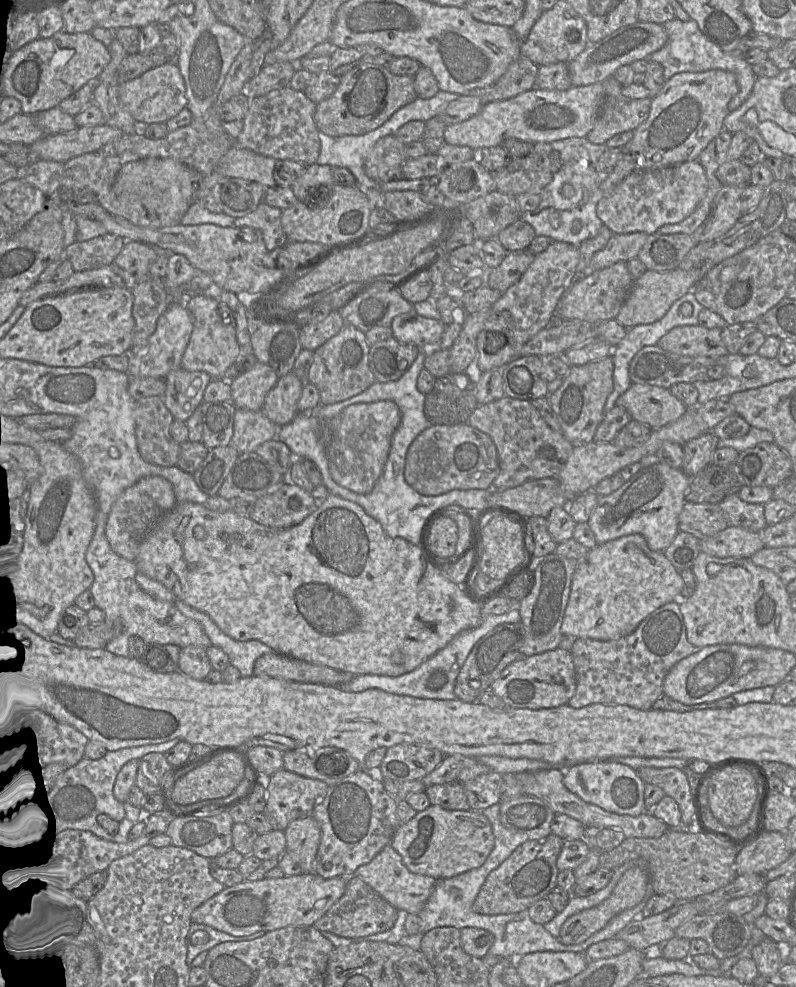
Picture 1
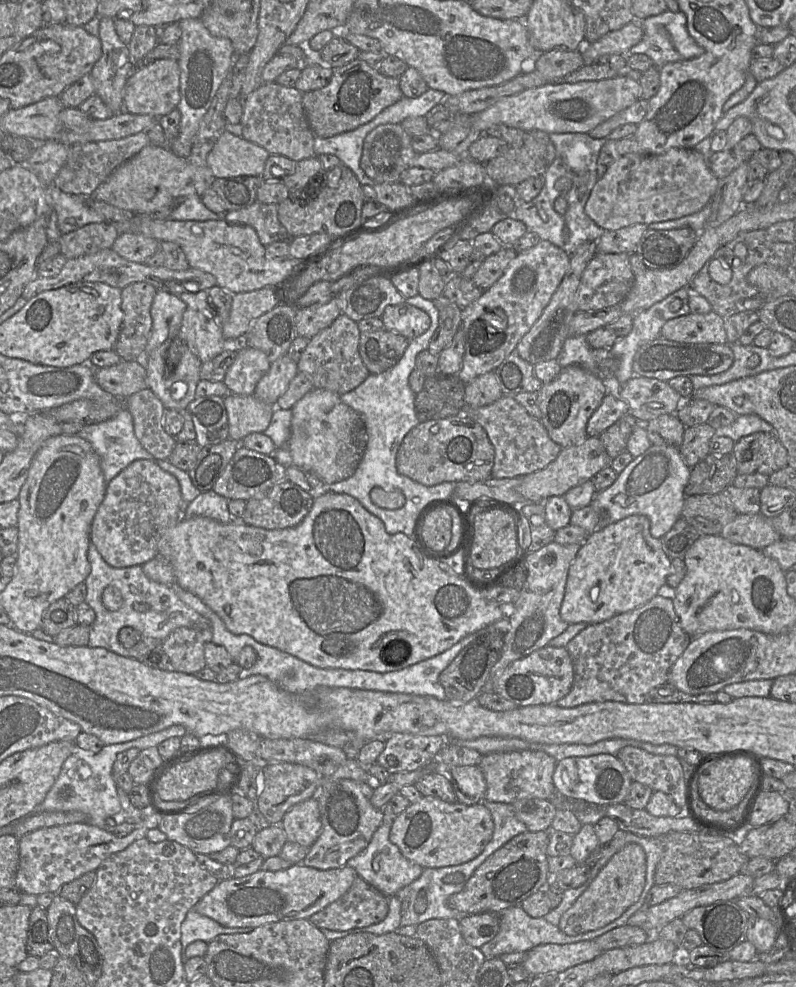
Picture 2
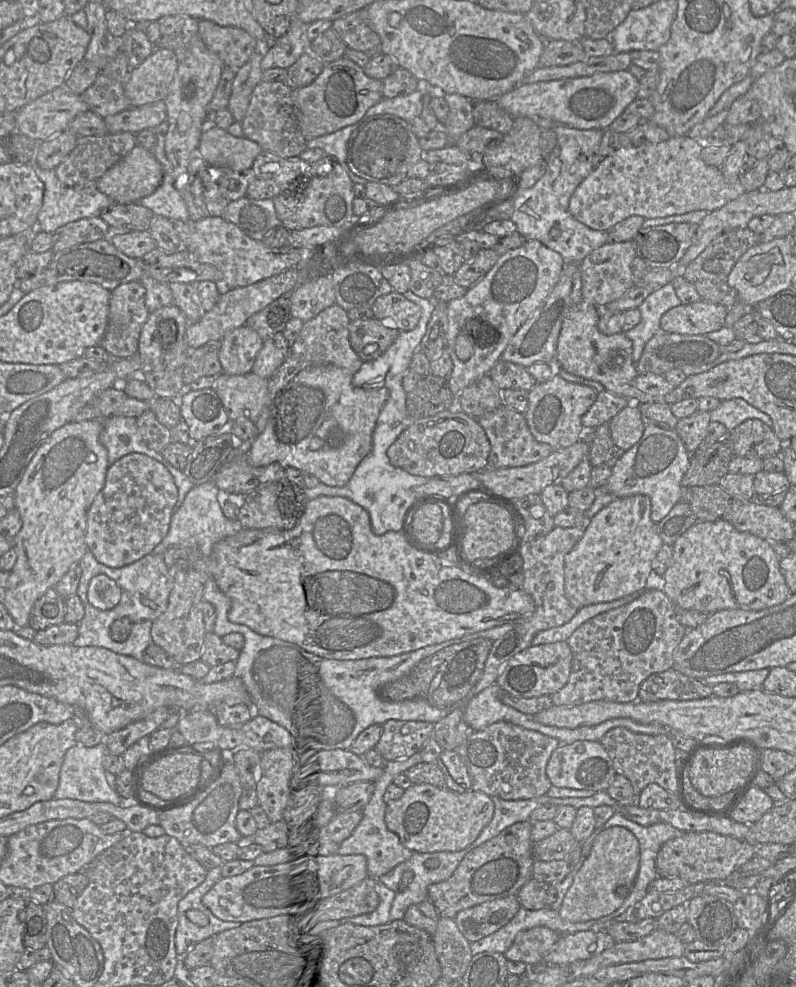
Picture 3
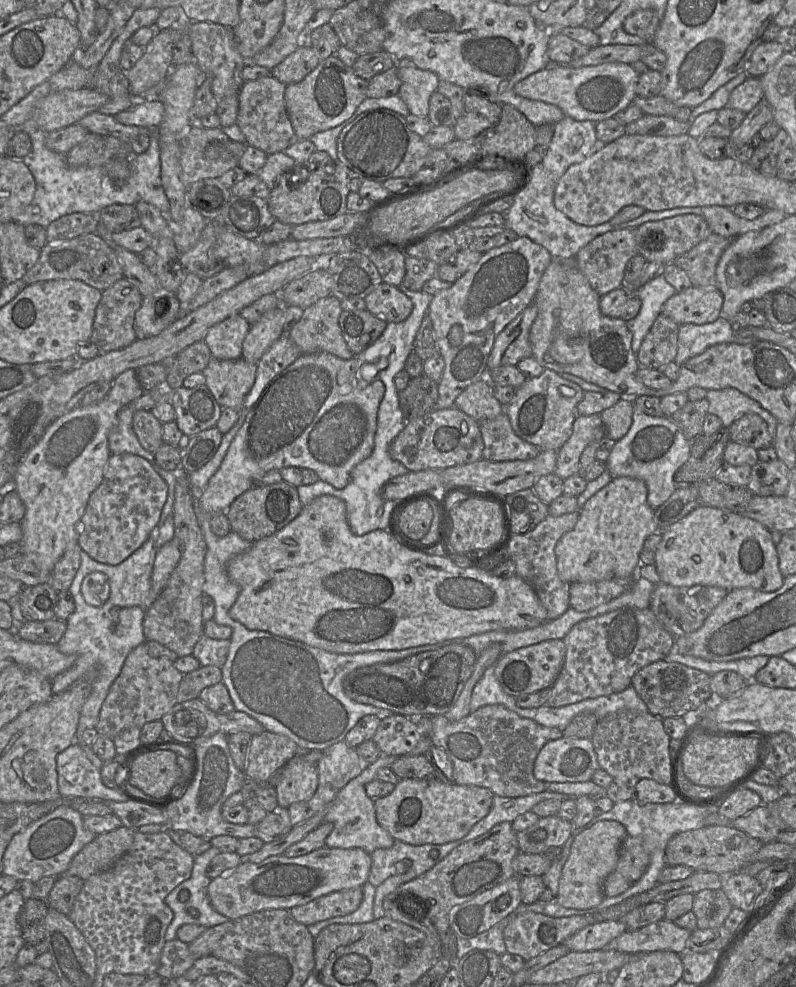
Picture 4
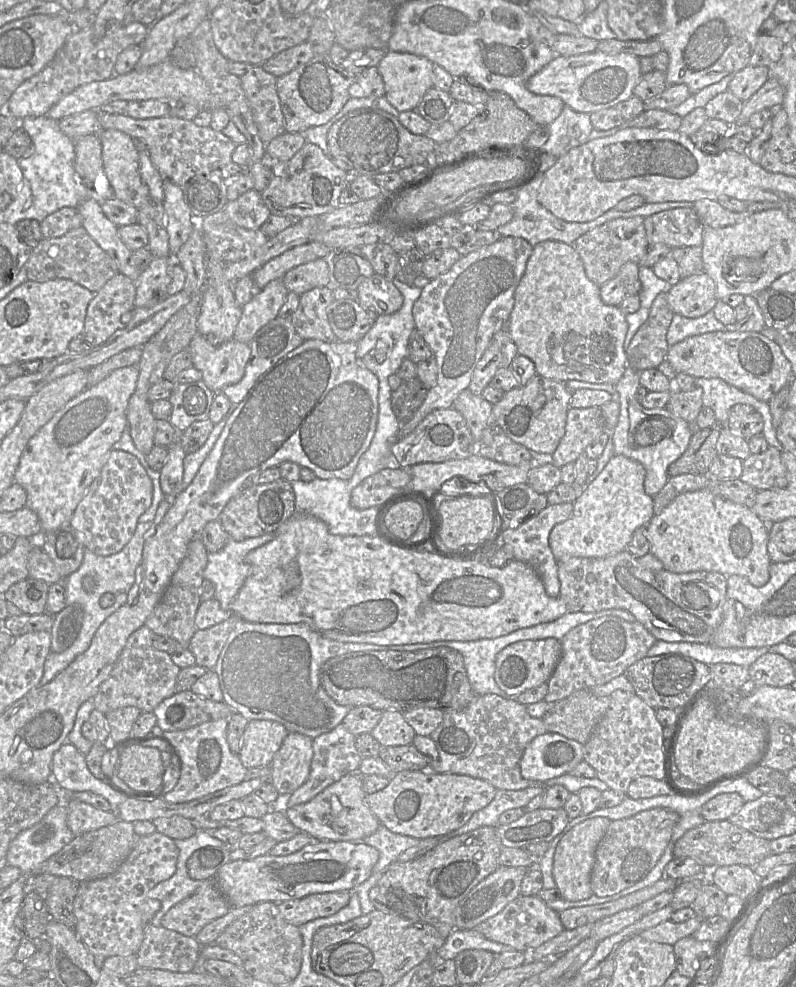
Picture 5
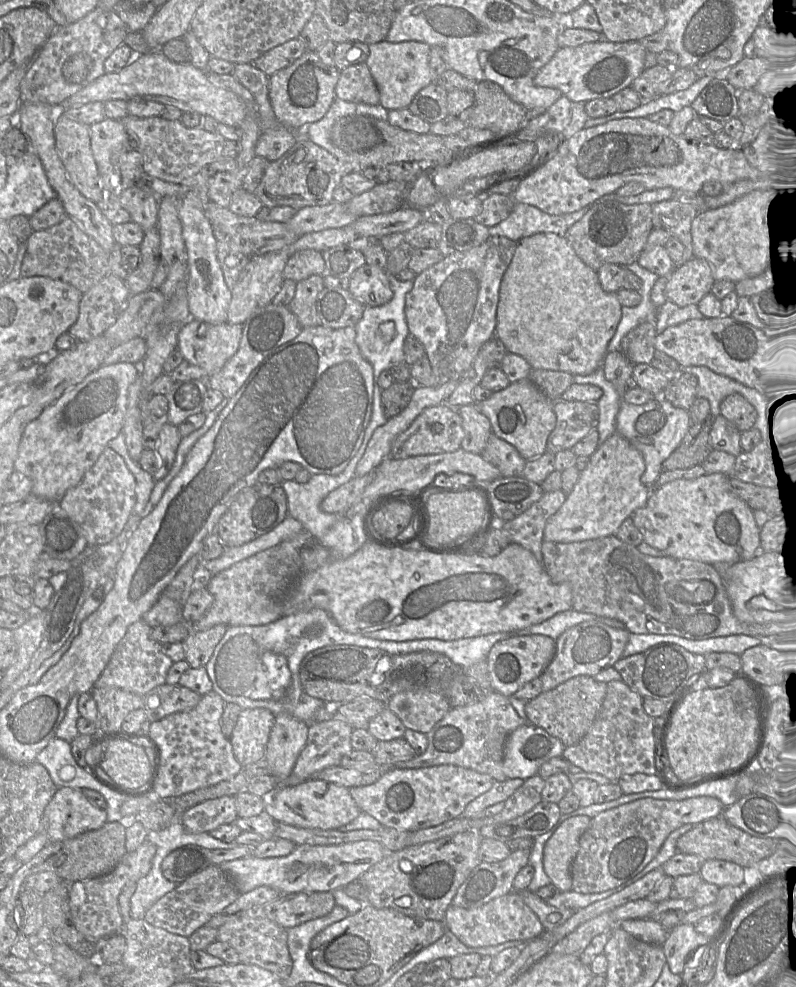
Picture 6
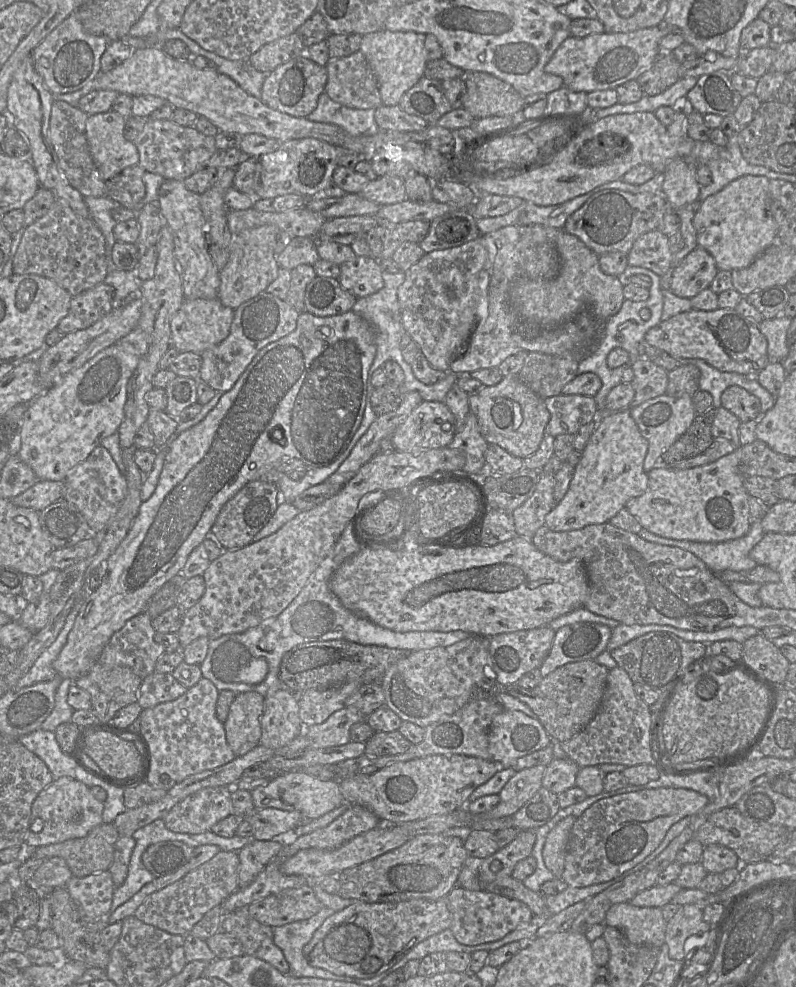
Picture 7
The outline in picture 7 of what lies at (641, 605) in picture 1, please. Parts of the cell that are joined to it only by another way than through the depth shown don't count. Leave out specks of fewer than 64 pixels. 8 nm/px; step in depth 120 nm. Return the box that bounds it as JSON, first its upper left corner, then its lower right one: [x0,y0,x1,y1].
[545,409,648,532]

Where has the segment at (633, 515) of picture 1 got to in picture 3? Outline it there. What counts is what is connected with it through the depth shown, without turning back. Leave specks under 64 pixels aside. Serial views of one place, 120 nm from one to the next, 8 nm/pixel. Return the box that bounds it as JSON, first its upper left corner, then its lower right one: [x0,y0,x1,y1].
[603,425,690,524]

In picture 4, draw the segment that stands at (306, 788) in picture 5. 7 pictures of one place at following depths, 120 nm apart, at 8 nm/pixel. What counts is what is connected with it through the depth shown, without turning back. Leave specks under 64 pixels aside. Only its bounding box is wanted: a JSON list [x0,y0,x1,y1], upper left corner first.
[287,740,365,826]

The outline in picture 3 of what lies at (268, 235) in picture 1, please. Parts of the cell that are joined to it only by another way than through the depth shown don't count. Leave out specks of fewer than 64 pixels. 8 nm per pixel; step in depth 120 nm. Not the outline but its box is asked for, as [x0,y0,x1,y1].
[222,196,282,241]

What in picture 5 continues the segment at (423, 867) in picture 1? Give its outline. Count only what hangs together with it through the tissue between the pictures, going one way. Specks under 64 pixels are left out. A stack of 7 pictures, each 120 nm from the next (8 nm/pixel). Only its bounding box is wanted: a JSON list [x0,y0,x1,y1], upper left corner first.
[365,771,496,839]

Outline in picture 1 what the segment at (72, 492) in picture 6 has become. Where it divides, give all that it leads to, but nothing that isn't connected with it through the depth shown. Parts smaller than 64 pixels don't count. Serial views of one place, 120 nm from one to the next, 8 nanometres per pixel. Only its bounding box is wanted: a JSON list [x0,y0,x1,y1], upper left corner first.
[105,476,177,561]

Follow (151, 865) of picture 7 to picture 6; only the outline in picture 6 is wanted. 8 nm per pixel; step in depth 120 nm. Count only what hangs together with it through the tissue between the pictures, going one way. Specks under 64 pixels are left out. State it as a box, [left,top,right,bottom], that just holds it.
[161,844,211,884]

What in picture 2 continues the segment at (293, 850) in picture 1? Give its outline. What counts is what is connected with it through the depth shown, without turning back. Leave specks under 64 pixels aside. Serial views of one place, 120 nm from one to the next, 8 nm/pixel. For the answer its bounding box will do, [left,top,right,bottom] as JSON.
[279,797,322,848]

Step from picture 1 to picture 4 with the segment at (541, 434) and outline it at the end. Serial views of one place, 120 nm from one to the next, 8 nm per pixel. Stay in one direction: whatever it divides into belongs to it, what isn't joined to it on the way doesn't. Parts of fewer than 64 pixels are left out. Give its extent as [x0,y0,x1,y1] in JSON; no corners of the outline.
[478,413,541,460]

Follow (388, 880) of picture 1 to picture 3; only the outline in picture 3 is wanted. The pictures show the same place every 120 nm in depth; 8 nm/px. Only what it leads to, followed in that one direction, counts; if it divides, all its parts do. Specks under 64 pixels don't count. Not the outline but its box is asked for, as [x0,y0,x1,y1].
[339,737,441,879]

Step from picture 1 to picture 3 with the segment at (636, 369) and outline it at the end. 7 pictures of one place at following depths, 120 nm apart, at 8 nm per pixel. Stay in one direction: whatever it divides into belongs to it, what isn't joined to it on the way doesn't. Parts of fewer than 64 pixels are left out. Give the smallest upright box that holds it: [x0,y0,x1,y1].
[636,331,746,375]

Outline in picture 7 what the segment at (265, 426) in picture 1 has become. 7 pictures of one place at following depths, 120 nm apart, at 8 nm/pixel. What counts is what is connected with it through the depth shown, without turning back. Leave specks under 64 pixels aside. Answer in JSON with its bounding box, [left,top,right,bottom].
[170,298,234,354]

